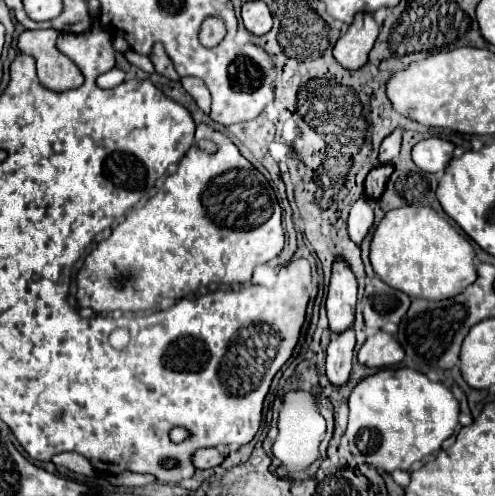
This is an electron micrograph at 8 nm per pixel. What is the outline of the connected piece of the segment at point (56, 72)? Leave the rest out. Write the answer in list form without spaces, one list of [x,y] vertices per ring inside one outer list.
[[[56,29],[24,31],[18,39],[18,49],[32,55],[38,63],[38,79],[52,91],[68,91],[84,83],[80,69],[56,49]]]

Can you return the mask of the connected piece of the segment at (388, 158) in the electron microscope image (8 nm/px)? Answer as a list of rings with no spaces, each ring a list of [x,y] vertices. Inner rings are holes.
[[[396,129],[394,133],[390,133],[382,145],[380,145],[380,153],[378,153],[378,163],[386,165],[386,163],[394,163],[394,159],[400,153],[400,143],[402,143],[402,129]]]

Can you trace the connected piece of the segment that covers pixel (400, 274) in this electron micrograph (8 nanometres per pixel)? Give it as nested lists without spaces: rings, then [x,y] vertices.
[[[408,205],[404,209],[388,211],[374,231],[370,261],[384,283],[408,293],[410,297],[448,299],[476,281],[474,249],[470,241],[432,207]]]

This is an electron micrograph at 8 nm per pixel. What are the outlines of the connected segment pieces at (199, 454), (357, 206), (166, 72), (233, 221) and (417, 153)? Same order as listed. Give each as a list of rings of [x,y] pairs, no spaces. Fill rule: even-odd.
[[[198,449],[194,453],[194,465],[198,469],[212,469],[218,467],[224,461],[224,453],[220,453],[218,449]]]
[[[360,197],[354,205],[352,205],[352,211],[350,211],[350,217],[348,217],[348,235],[352,237],[352,241],[360,247],[362,239],[368,235],[370,227],[374,223],[374,211],[372,211],[372,205],[366,197]]]
[[[160,43],[154,45],[154,53],[150,55],[150,59],[152,59],[154,67],[156,67],[156,73],[160,73],[160,75],[164,75],[164,77],[168,77],[168,79],[172,79],[172,81],[174,81],[174,79],[180,79],[180,75],[176,73],[176,69],[174,69],[170,57],[164,53],[164,47],[162,47]]]
[[[198,125],[196,127],[196,141],[200,139],[208,139],[208,141],[214,141],[218,145],[218,149],[214,153],[206,153],[202,149],[198,149],[198,145],[192,145],[188,149],[188,153],[182,157],[182,161],[178,163],[178,169],[176,173],[172,173],[164,185],[160,187],[160,191],[140,209],[134,209],[124,221],[120,221],[114,229],[112,229],[112,235],[104,241],[98,243],[98,247],[84,259],[84,265],[82,269],[78,271],[78,277],[76,277],[76,285],[78,285],[78,291],[76,291],[76,301],[80,307],[88,307],[96,313],[112,313],[112,311],[122,311],[122,313],[130,313],[130,311],[150,311],[154,309],[162,299],[182,299],[182,297],[188,297],[192,295],[200,285],[210,285],[210,283],[224,283],[224,285],[244,285],[250,281],[252,277],[252,269],[258,265],[258,263],[266,263],[270,259],[274,259],[276,255],[280,255],[282,247],[284,247],[284,231],[282,231],[282,209],[278,207],[278,201],[276,201],[276,195],[274,195],[274,189],[270,187],[270,183],[266,181],[266,177],[248,161],[240,155],[240,151],[236,149],[236,145],[226,137],[222,135],[220,131],[212,129],[210,125]]]
[[[430,137],[414,145],[412,161],[426,173],[438,173],[446,169],[448,161],[452,159],[452,153],[454,153],[454,145],[450,141]]]

